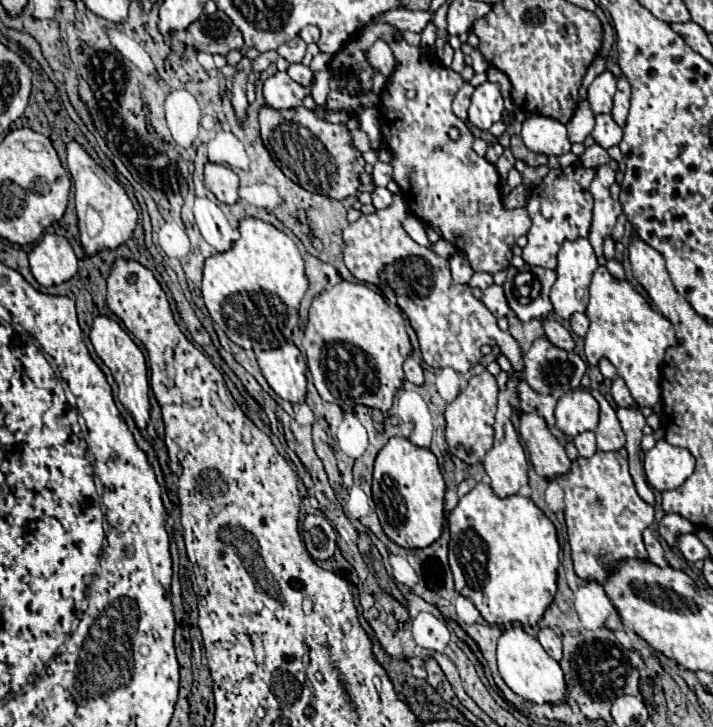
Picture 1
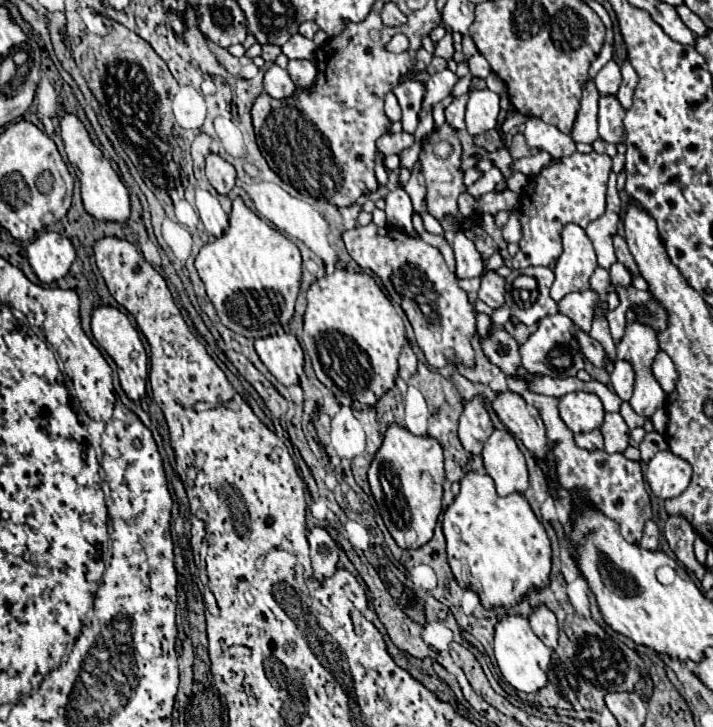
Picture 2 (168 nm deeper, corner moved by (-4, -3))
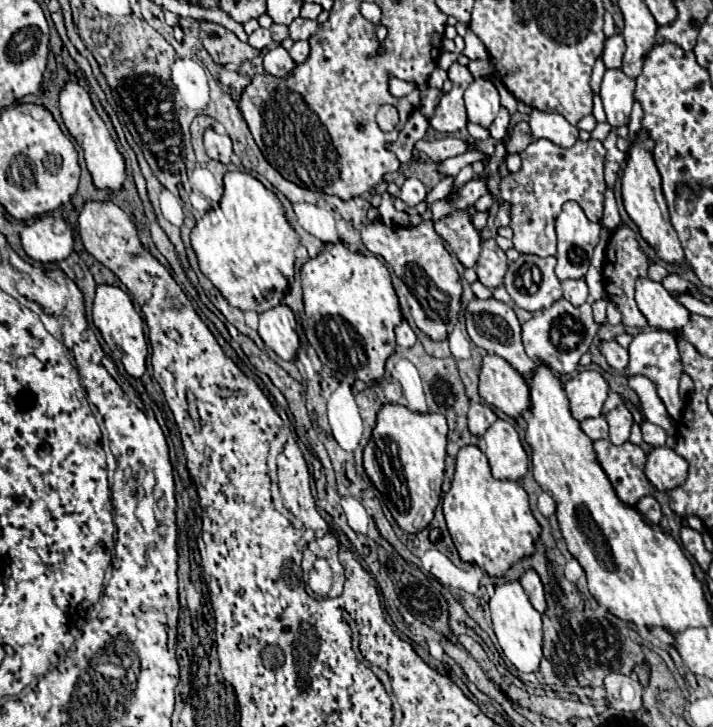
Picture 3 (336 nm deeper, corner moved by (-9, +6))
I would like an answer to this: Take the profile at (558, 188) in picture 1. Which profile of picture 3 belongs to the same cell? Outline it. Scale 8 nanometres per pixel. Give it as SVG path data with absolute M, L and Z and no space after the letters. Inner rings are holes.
M548 139L530 143L522 153L522 167L518 173L508 173L500 181L498 203L510 205L510 227L514 231L514 247L520 253L532 253L538 257L556 255L554 221L566 201L578 201L590 221L602 219L604 203L604 155L606 149L600 141L576 141L576 145L562 149Z

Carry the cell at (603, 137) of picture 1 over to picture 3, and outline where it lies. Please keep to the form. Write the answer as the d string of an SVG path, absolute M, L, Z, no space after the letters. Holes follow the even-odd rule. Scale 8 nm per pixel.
M606 69L602 77L600 97L604 103L606 119L612 127L627 125L634 103L636 81L628 77L622 69Z

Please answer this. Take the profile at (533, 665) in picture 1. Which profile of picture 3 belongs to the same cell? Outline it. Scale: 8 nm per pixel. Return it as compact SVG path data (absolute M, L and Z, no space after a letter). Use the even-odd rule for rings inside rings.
M518 581L496 585L494 595L490 597L490 613L492 613L494 633L498 637L504 655L514 663L518 671L522 673L536 671L542 657L542 619L540 613L528 601L528 595L524 593L522 585Z

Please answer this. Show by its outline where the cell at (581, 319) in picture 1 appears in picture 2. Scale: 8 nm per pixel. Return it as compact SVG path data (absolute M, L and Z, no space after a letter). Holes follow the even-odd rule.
M591 288L585 292L571 292L559 302L559 312L575 322L575 326L583 332L591 330L593 310L597 304L597 294Z

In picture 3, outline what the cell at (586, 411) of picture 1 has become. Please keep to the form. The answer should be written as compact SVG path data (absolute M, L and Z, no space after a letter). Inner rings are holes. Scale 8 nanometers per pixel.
M586 369L586 371L580 371L578 375L566 379L564 391L570 401L572 417L582 421L582 419L600 415L610 387L598 371Z

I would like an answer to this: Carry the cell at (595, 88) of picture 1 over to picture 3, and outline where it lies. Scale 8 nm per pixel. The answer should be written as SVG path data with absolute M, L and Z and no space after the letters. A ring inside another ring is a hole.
M616 33L604 41L602 61L604 61L606 69L622 67L622 55L624 55L624 37L620 33Z

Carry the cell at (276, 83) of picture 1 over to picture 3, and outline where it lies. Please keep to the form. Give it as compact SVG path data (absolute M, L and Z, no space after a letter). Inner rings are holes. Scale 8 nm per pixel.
M276 45L274 49L270 49L264 55L264 69L266 69L266 73L270 73L274 77L286 77L294 67L296 67L296 63L292 61L292 57L288 55L288 51L282 45Z

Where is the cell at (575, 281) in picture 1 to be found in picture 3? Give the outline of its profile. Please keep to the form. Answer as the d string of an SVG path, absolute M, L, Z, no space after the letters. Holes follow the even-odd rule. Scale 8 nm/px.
M566 201L562 213L556 219L556 275L564 279L582 279L588 271L592 251L598 243L602 225L592 223L576 201Z

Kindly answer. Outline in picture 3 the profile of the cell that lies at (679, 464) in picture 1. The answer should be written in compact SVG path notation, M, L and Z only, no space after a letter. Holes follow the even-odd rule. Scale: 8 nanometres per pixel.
M654 447L648 453L644 475L658 491L670 491L686 481L688 463L670 447Z

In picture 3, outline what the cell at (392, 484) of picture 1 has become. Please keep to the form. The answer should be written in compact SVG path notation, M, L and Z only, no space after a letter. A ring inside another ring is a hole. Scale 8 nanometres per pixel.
M382 405L376 415L376 425L372 429L372 437L364 447L364 469L374 487L382 493L382 499L406 533L418 533L430 525L434 517L434 509L442 495L442 477L444 477L444 457L446 457L446 417L440 413L416 413L404 405Z

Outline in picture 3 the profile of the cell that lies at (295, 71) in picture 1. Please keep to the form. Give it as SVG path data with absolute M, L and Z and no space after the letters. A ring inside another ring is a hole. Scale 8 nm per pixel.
M296 41L294 47L290 49L290 57L296 61L296 63L302 63L308 59L308 53L310 53L310 45L308 41Z

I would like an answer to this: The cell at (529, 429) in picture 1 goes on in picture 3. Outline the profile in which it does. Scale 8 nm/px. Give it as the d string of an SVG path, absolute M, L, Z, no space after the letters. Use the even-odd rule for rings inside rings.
M484 355L478 377L478 393L486 403L498 407L514 419L528 409L530 391L526 379L502 357Z

